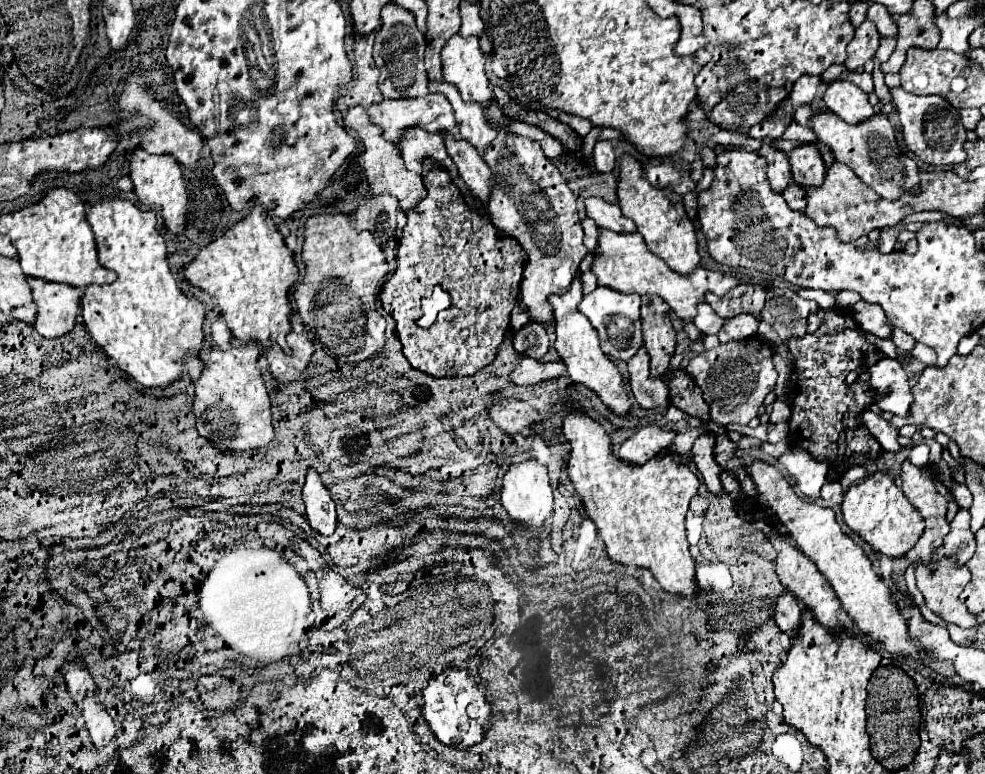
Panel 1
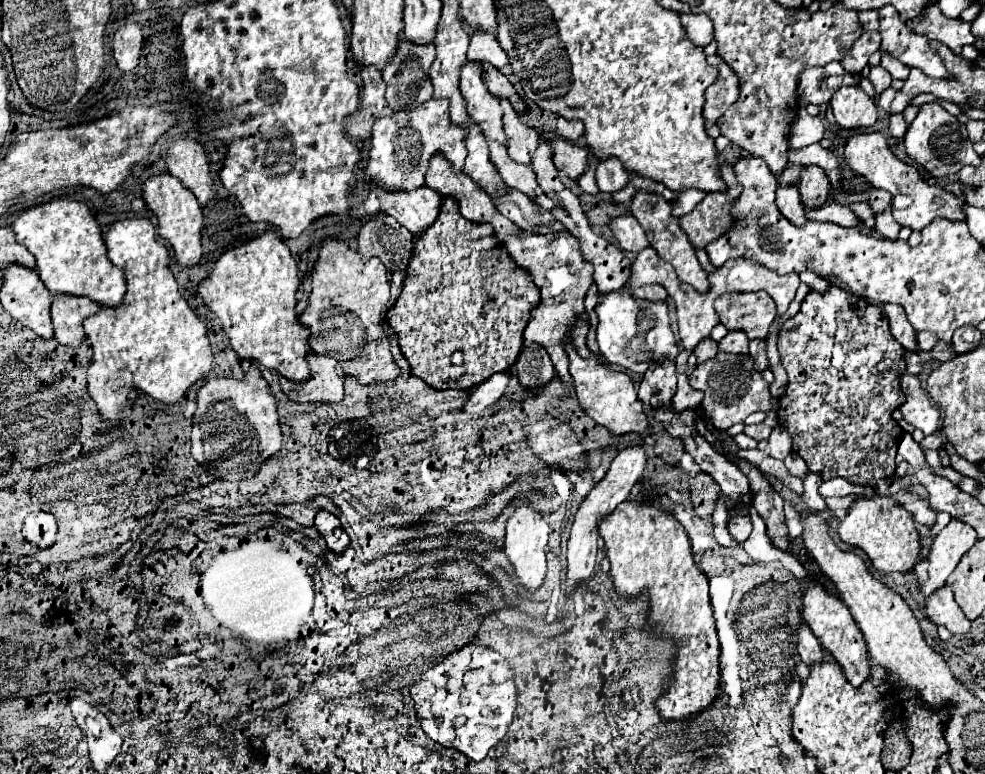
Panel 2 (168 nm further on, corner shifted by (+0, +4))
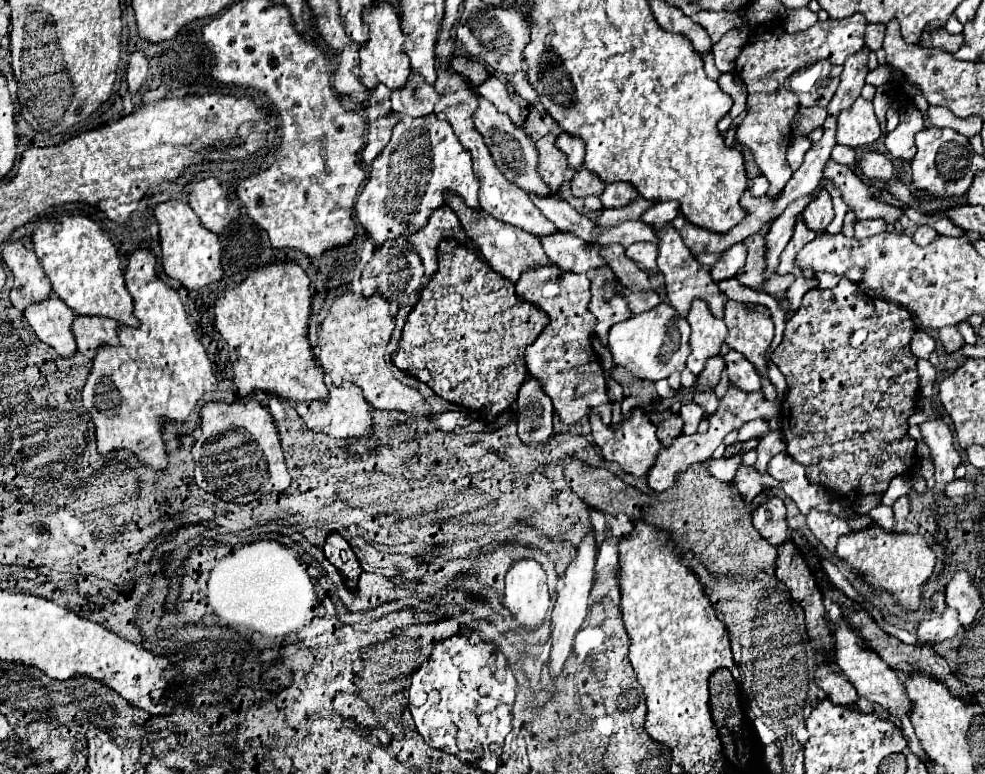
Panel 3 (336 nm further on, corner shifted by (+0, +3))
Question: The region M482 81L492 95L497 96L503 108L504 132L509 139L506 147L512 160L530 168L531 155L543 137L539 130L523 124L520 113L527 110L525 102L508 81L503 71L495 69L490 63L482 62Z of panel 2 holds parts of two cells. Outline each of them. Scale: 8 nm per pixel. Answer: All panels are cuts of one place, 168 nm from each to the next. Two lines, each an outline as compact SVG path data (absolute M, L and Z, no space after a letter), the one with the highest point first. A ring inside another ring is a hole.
M482 62L482 81L492 95L507 98L513 103L515 110L522 113L527 110L525 102L518 95L514 86L508 81L503 71L495 69L490 63Z
M497 97L503 108L504 132L509 139L506 147L512 160L525 164L530 168L531 155L543 137L539 130L523 124L520 120L520 113L515 110L513 103L507 98Z

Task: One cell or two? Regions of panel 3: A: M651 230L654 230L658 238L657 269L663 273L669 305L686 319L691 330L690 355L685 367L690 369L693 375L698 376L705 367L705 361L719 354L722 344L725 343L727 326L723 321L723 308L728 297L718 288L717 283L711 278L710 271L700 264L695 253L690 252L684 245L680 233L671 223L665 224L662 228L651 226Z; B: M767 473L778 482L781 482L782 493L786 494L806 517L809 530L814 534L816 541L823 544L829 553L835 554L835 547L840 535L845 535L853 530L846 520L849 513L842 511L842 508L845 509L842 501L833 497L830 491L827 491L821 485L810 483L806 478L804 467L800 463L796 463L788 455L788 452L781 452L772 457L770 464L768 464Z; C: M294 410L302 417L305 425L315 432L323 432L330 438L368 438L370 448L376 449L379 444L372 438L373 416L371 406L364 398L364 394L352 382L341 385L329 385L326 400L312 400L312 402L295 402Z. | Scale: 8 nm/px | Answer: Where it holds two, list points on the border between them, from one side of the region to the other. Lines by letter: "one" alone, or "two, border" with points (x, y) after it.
A: two, border (685, 317), (690, 303), (695, 298), (702, 298), (710, 312), (722, 318)
B: two, border (805, 516), (812, 509), (819, 509), (845, 519)
C: one

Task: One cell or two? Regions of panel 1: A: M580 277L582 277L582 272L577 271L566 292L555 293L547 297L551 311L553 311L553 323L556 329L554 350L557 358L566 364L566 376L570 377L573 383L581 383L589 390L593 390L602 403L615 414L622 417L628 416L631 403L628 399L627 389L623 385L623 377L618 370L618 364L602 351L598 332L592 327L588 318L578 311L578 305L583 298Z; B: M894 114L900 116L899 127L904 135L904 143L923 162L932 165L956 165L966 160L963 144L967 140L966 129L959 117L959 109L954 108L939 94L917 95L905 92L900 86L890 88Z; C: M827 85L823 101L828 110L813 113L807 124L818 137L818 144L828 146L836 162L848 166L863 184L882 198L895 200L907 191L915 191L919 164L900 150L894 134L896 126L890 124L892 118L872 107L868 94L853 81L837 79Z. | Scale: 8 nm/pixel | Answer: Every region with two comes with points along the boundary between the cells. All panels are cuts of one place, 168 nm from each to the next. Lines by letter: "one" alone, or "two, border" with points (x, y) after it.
A: one
B: one
C: two, border (876, 110), (870, 117), (853, 124), (839, 118), (832, 111), (827, 111)

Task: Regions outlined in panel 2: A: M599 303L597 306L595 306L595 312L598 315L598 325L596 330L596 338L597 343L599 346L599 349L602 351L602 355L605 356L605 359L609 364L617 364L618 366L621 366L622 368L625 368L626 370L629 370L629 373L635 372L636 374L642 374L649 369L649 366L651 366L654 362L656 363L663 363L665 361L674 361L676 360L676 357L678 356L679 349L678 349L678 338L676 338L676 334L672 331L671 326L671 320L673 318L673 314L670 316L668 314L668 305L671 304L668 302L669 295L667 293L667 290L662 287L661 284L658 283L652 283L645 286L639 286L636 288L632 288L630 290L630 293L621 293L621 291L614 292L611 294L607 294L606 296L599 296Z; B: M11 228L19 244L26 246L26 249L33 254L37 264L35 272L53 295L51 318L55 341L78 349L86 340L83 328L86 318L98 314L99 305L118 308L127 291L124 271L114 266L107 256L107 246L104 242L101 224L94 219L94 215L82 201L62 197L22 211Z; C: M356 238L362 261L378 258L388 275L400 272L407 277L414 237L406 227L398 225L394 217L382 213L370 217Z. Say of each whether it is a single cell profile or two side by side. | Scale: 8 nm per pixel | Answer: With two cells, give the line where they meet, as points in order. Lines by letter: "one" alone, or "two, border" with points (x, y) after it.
A: two, border (628, 293), (638, 298), (667, 301)
B: two, border (53, 295), (62, 293), (67, 296), (85, 296), (99, 304)
C: one

